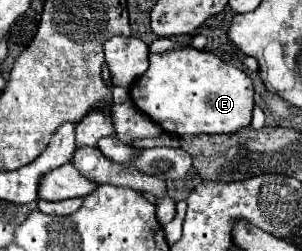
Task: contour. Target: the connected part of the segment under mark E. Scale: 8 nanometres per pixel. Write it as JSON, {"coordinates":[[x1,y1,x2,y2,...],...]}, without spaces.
{"coordinates":[[174,48,162,54,150,54,150,66,140,76,140,80,130,88,130,100,134,106,146,114,154,124,158,124,166,134,182,138,182,136,198,136,198,134,234,134,252,122,254,110,254,88,248,74,212,52,196,50,196,48]]}

